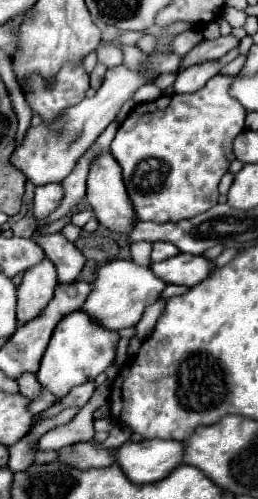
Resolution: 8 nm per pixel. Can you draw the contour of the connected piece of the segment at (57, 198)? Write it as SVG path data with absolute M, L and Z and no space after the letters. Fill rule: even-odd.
M45 184L37 186L34 192L33 214L37 220L47 218L53 210L57 210L63 198L61 184Z

